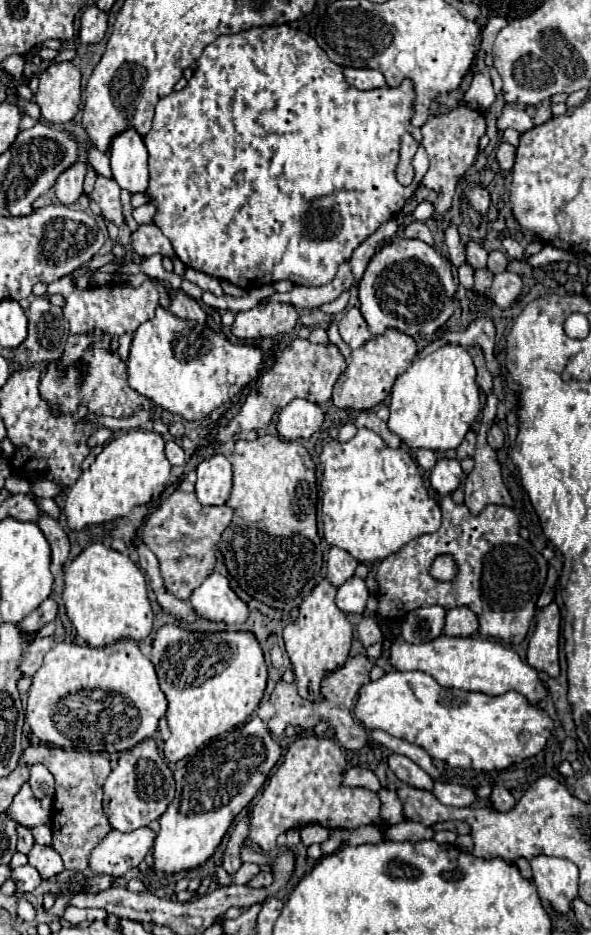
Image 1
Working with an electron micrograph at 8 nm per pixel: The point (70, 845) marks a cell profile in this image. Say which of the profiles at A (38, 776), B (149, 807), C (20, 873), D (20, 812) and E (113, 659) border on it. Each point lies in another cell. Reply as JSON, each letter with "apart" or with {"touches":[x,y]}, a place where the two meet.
{"A":{"touches":[49,773]},"B":{"touches":[102,800]},"C":"apart","D":{"touches":[49,817]},"E":{"touches":[72,748]}}

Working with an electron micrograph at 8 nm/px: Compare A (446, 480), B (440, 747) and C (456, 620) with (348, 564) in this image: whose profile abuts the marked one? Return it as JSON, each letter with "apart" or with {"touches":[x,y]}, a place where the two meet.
{"A":"apart","B":"apart","C":"apart"}

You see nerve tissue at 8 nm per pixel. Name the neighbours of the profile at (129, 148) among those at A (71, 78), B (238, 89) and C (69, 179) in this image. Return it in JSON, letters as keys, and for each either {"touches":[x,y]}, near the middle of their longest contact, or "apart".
{"A":"apart","B":{"touches":[147,163]},"C":"apart"}

